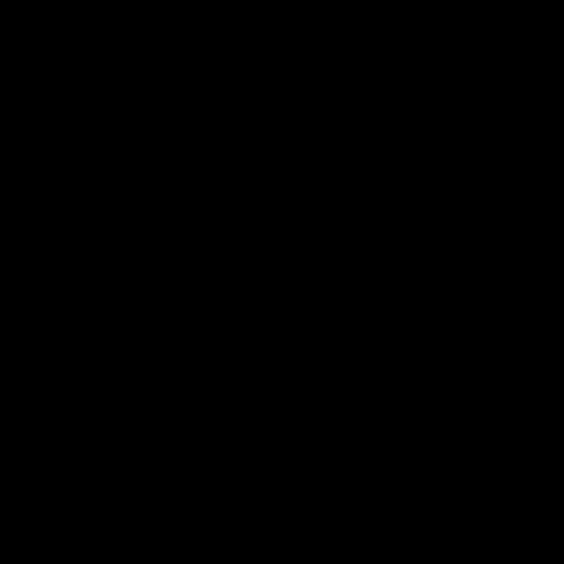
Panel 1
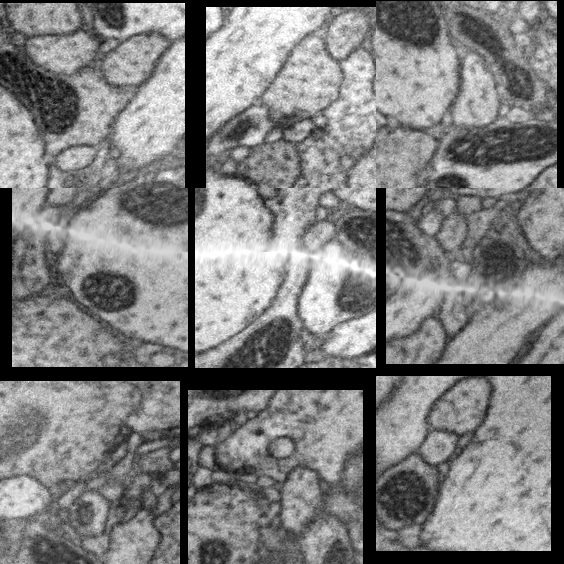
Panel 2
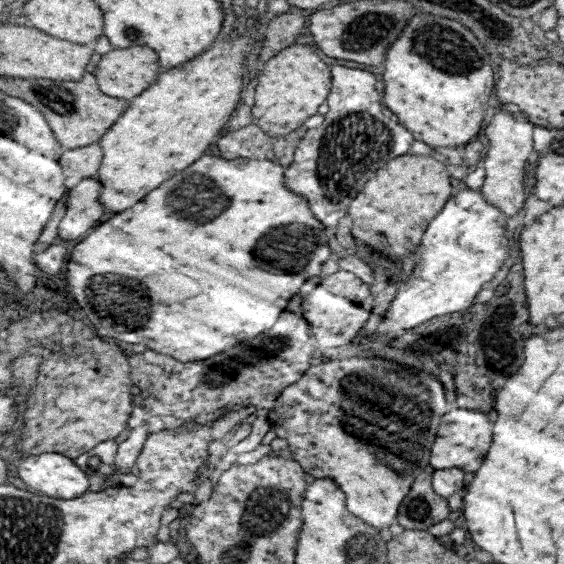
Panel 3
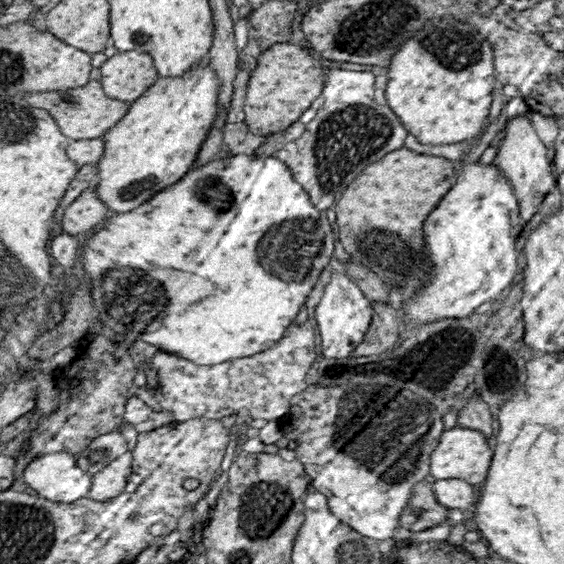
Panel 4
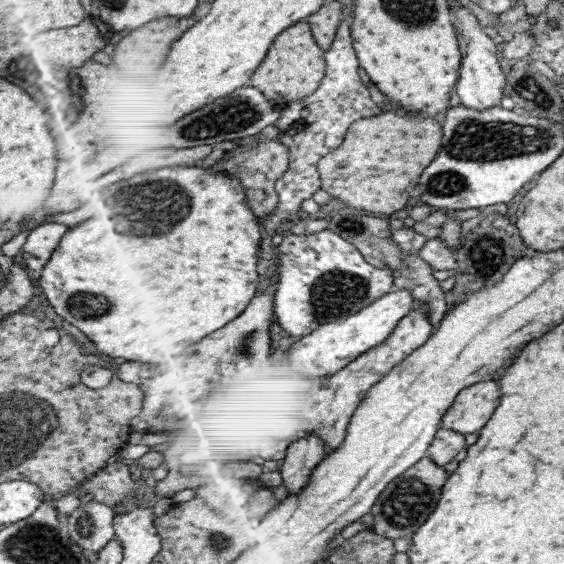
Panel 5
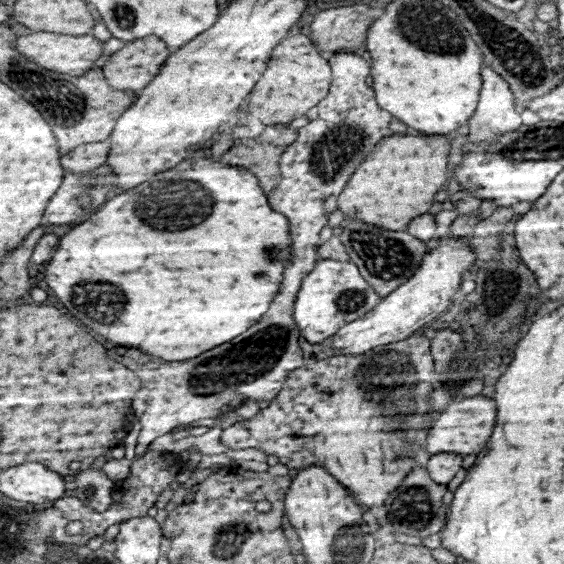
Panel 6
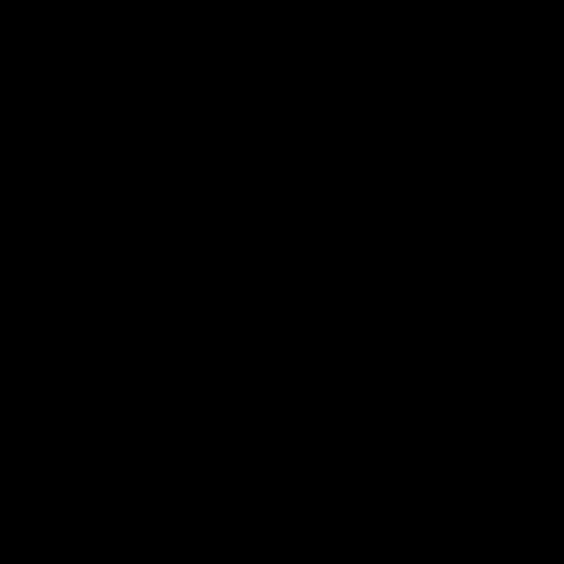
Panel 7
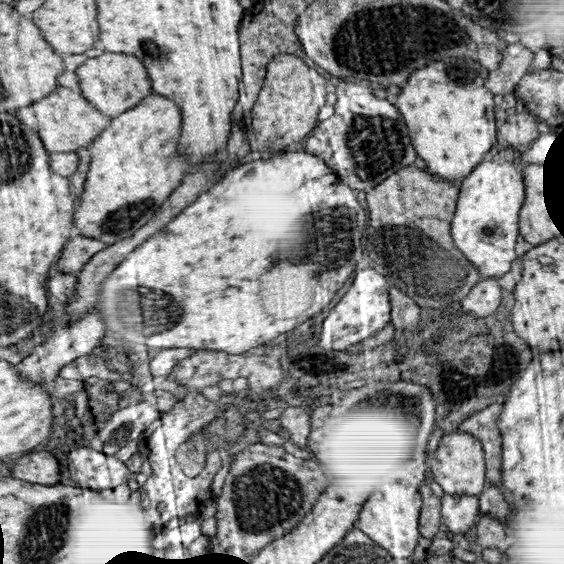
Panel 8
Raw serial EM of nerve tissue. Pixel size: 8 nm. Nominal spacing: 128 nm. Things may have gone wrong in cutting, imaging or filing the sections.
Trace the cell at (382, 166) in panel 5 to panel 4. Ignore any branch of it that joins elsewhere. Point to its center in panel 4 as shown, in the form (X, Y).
(379, 219)

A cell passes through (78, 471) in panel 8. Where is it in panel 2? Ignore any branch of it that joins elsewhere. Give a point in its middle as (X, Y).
(20, 497)

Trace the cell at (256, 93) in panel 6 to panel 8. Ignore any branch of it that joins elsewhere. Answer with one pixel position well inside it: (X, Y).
(293, 95)

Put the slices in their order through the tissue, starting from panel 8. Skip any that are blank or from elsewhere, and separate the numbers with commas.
8, 4, 3, 6, 2, 5

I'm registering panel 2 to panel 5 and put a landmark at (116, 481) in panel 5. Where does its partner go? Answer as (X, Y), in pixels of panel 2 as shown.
(111, 481)

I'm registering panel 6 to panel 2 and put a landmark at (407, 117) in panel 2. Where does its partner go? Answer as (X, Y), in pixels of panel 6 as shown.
(421, 117)

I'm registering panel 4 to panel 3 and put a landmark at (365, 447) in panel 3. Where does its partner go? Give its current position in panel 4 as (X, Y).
(358, 453)

